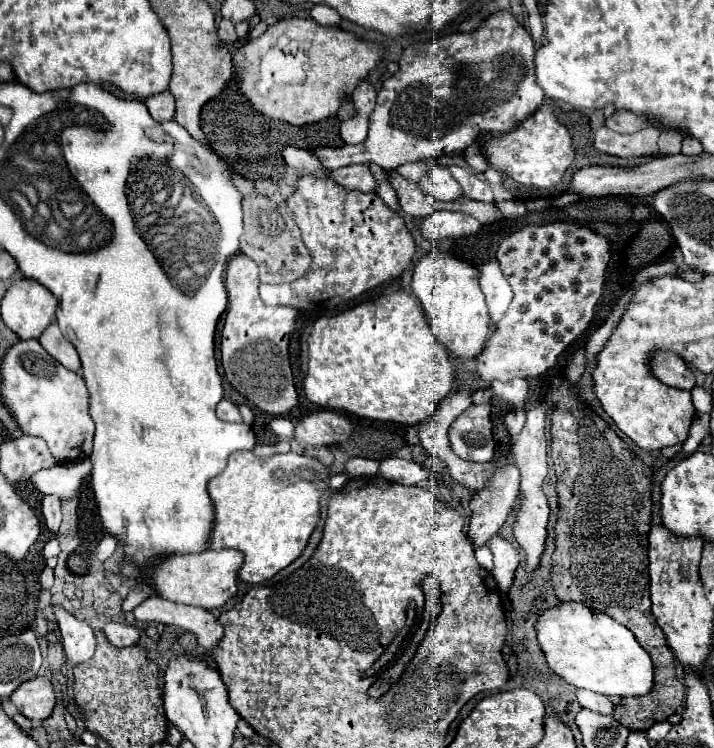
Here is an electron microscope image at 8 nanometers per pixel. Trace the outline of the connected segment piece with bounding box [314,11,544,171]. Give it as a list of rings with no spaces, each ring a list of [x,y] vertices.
[[[494,11],[472,33],[452,33],[432,41],[420,41],[404,49],[400,71],[384,81],[376,109],[370,115],[370,131],[364,145],[318,147],[314,157],[322,169],[340,169],[354,163],[374,161],[382,169],[396,169],[402,163],[434,159],[452,151],[462,151],[484,133],[504,135],[528,119],[544,103],[544,93],[534,81],[534,41],[510,11]]]

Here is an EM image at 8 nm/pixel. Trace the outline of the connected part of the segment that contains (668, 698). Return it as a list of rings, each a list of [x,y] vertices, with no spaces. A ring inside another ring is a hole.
[[[656,643],[656,663],[652,663],[652,665],[654,665],[654,687],[652,687],[652,691],[648,695],[628,697],[628,699],[620,699],[616,703],[616,709],[614,709],[612,717],[618,723],[622,723],[624,727],[628,727],[630,731],[648,731],[654,723],[666,721],[670,715],[674,715],[682,707],[684,685],[676,675],[674,655],[670,651],[668,643]]]

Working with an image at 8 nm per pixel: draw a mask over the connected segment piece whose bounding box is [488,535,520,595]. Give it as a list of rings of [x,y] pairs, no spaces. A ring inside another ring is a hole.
[[[494,535],[488,541],[488,547],[494,553],[494,569],[492,569],[492,577],[496,579],[500,591],[506,595],[512,581],[514,581],[514,573],[520,565],[520,555],[518,551],[500,535]]]

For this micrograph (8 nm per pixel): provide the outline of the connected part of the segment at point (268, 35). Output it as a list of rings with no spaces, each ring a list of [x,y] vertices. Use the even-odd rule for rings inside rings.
[[[284,19],[236,51],[234,71],[240,77],[240,93],[260,113],[292,125],[308,125],[336,117],[344,101],[382,59],[382,45],[358,39],[352,31],[324,27],[314,19]]]

